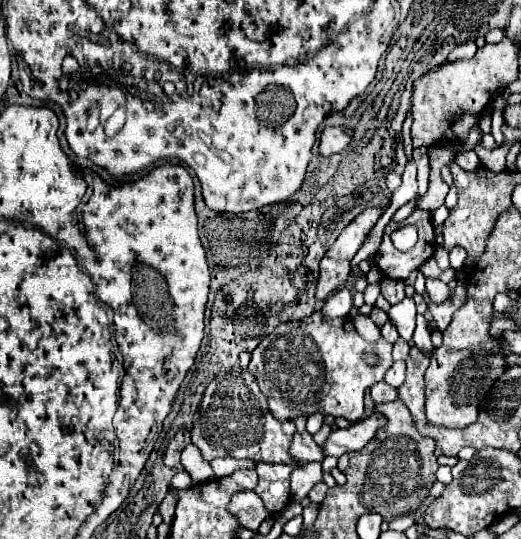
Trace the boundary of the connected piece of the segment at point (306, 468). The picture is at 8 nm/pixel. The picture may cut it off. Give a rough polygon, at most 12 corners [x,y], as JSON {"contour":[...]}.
{"contour":[[303,463],[291,475],[291,497],[299,503],[321,481],[321,463]]}

